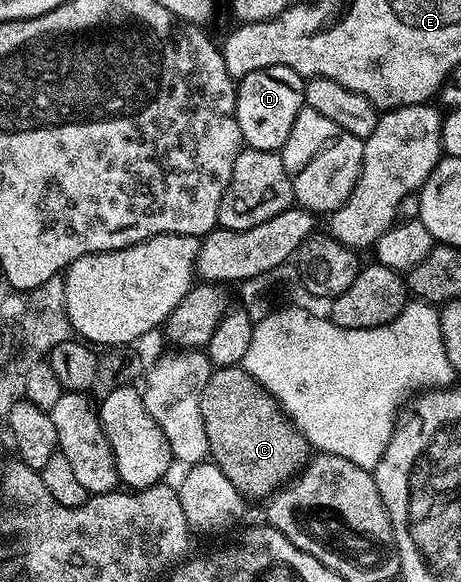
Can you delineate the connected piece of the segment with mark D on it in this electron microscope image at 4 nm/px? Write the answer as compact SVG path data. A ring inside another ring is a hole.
M287 67L256 69L245 75L236 87L238 100L234 110L243 144L256 151L281 152L296 117L302 112L305 88L303 76Z

